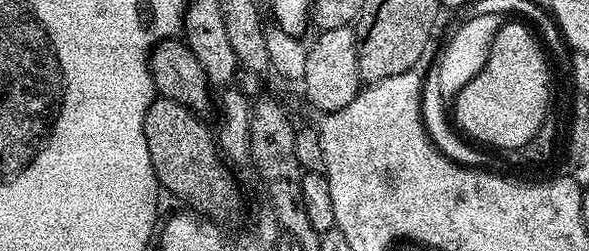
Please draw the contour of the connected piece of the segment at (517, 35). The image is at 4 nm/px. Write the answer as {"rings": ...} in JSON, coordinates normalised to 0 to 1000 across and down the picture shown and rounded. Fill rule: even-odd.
{"rings":[[[886,88],[854,92],[851,120],[844,120],[844,151],[837,151],[830,231],[810,311],[803,311],[789,359],[771,382],[771,490],[801,562],[829,558],[844,598],[854,598],[862,578],[888,590],[890,554],[913,510],[932,331],[930,291],[919,263],[915,191],[908,191],[898,127],[900,116]]]}

